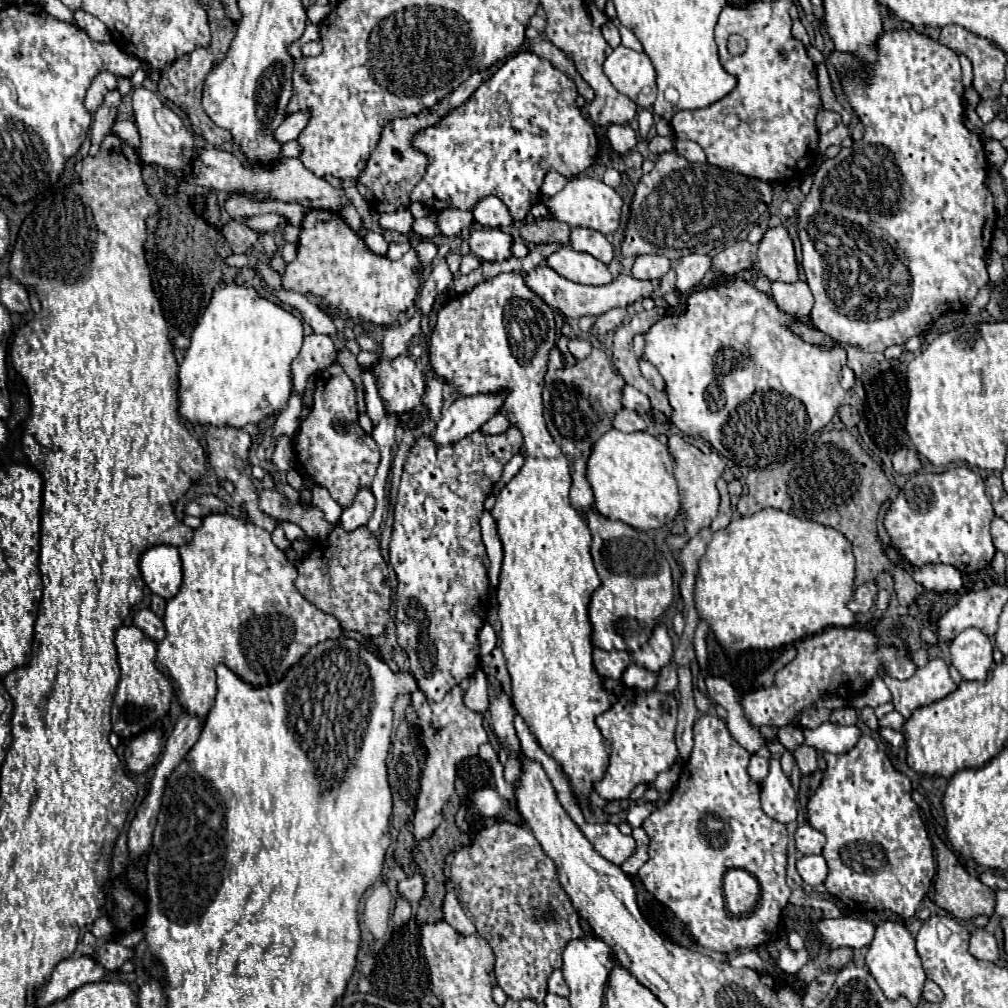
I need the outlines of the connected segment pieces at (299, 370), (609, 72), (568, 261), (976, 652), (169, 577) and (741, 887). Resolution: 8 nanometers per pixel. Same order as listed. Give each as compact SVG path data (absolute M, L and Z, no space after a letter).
M311 333L305 337L301 353L297 355L293 369L293 391L303 393L307 379L315 373L321 373L325 367L333 365L337 359L337 351L329 335Z
M623 45L615 47L605 59L603 71L617 91L627 95L639 107L651 109L655 103L655 69L645 53L637 53Z
M561 247L553 255L549 255L547 265L565 279L583 285L607 285L613 279L605 263L601 263L589 253L579 253L569 247Z
M971 627L951 641L951 663L965 681L983 681L993 665L989 637Z
M157 545L147 549L141 557L141 573L147 587L155 595L163 599L175 597L183 583L179 551L169 545Z
M729 869L723 881L727 909L731 915L749 913L759 901L759 883L743 869Z

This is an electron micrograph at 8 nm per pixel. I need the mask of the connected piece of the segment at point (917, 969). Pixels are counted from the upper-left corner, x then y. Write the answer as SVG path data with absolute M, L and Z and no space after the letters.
M895 921L881 923L875 929L875 939L869 945L865 961L867 961L871 975L875 977L877 985L881 987L881 991L885 993L887 999L895 1001L899 997L907 997L913 1005L919 1005L921 995L923 995L923 983L925 983L927 975L919 963L919 955L915 951L915 939L905 929L905 925L895 923Z

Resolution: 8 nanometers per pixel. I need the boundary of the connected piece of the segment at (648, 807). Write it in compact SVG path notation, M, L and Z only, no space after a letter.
M647 801L647 803L635 805L635 807L629 811L629 815L627 815L629 825L631 825L631 827L639 827L639 825L643 823L643 819L645 819L647 815L651 815L655 809L657 809L657 801Z

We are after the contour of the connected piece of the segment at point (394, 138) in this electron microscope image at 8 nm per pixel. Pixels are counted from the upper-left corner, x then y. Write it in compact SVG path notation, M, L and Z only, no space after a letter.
M423 113L423 115L411 115L407 119L395 119L383 129L381 139L377 147L373 149L363 175L357 179L359 193L375 211L391 213L391 211L403 211L409 207L411 203L409 193L423 179L427 169L427 157L411 147L411 139L415 131L421 131L423 127L429 127L435 123L439 123L437 115Z

